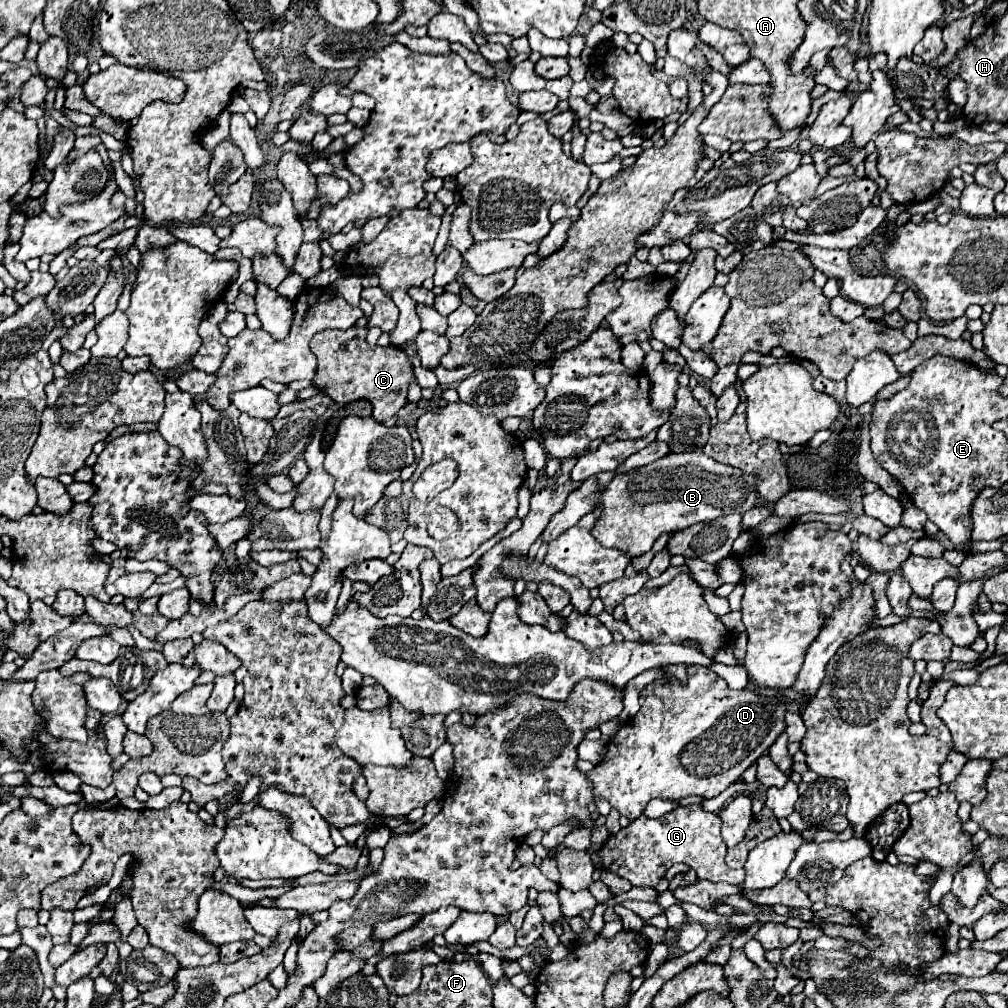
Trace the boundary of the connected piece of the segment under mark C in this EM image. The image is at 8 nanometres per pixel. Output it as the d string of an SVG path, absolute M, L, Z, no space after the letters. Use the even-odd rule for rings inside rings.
M351 326L347 330L323 330L311 338L311 352L317 356L317 374L313 384L333 402L349 404L367 398L373 404L375 420L389 420L407 404L409 384L415 380L411 360L395 346L369 346L365 340L367 328Z

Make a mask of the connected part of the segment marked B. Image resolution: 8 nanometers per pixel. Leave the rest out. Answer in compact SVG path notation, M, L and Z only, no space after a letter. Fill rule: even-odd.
M703 450L671 452L649 466L617 474L601 490L595 506L601 508L601 514L593 526L593 536L607 546L607 530L611 530L611 536L619 540L613 548L629 558L649 552L653 542L665 532L685 530L691 524L733 512L747 512L743 508L743 472L715 462Z

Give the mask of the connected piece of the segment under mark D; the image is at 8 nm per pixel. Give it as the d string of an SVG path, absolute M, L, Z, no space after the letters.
M689 666L687 686L681 686L679 682L655 680L653 684L641 690L639 704L641 710L635 714L635 718L621 726L621 730L609 742L605 758L589 772L595 796L607 798L609 804L629 820L639 818L647 802L653 798L679 800L691 794L715 798L717 794L721 794L727 786L737 782L739 776L759 756L763 756L773 746L779 734L785 732L787 724L783 712L789 710L801 714L809 704L809 698L803 698L793 688L783 688L773 698L755 694L747 688L731 690L727 682L721 676L717 676L711 668Z

